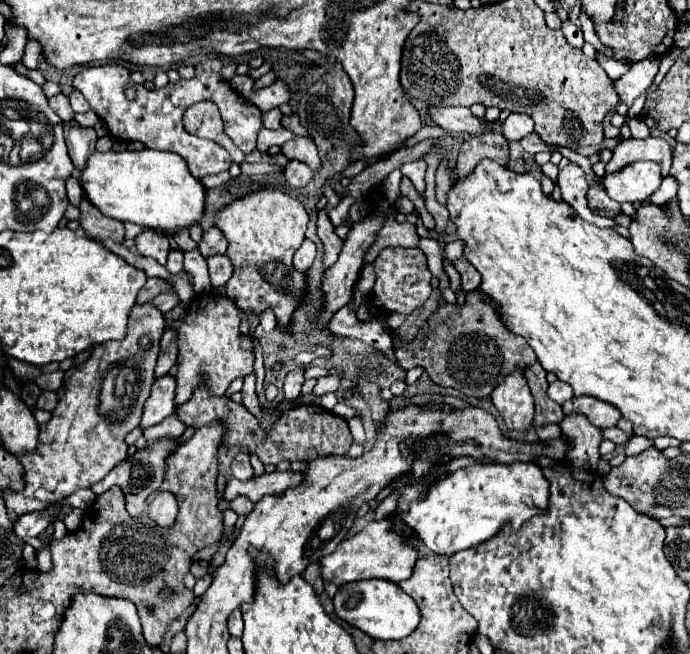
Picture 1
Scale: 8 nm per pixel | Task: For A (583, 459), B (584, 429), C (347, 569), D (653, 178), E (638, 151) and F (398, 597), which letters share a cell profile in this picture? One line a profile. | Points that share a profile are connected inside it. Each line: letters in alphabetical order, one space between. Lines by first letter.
A B
C
D
E
F

